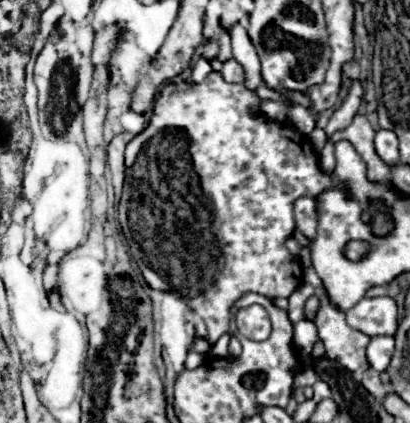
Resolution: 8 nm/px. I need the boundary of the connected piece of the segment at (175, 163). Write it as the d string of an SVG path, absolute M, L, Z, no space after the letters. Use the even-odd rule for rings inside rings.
M211 72L205 78L205 82L201 82L201 84L173 82L173 84L167 84L161 90L161 94L159 94L159 98L155 102L149 126L141 134L137 134L127 144L127 150L125 150L125 186L123 186L123 196L119 200L117 212L119 212L119 224L123 228L127 244L131 248L131 254L133 254L133 258L135 258L135 262L137 262L137 266L139 266L143 278L145 278L145 282L151 288L181 294L181 298L187 302L187 306L191 306L205 320L211 344L215 344L219 340L219 336L227 332L229 320L231 320L231 308L243 294L255 292L255 294L263 294L267 298L279 298L279 296L289 298L291 292L301 284L303 268L301 268L299 260L285 250L285 240L295 230L293 204L301 196L317 198L323 190L327 190L327 186L331 186L331 176L321 172L321 168L317 164L317 154L313 152L313 148L309 144L303 144L305 138L301 134L297 134L295 130L283 130L281 124L269 120L267 116L253 118L251 116L253 110L259 110L259 98L251 90L247 90L243 84L227 84L221 78L221 74L217 74L217 72ZM189 172L195 174L193 176L195 186L199 186L199 188L191 188L191 182L183 184L183 178L185 178L183 174L189 174ZM203 206L211 206L211 210L215 210L215 218L211 218L211 222L203 222Z

